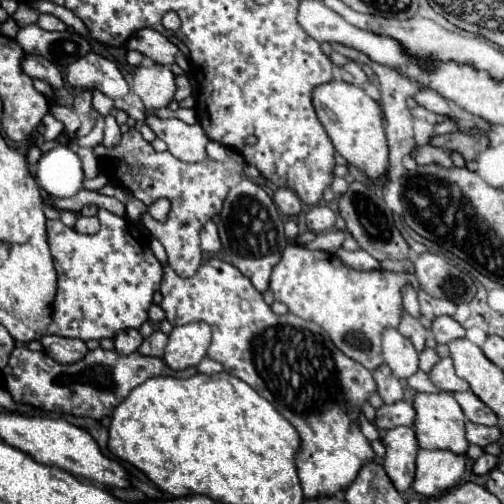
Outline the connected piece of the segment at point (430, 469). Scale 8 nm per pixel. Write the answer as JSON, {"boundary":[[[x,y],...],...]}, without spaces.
{"boundary":[[[418,450],[412,488],[426,498],[440,496],[460,482],[464,466],[466,460],[462,454],[450,450]]]}

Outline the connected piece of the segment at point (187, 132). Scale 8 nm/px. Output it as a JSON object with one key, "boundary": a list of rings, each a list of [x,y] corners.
{"boundary":[[[146,114],[146,126],[152,128],[152,132],[168,144],[168,152],[182,160],[182,162],[204,162],[208,158],[206,154],[206,134],[200,124],[188,126],[178,118],[158,118],[156,114]]]}

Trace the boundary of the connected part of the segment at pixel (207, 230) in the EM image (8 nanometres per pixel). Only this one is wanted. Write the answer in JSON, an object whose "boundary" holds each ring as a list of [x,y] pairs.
{"boundary":[[[210,220],[206,222],[206,226],[200,232],[200,242],[202,242],[202,250],[204,252],[218,252],[220,250],[220,238],[218,238],[218,230],[216,224]]]}

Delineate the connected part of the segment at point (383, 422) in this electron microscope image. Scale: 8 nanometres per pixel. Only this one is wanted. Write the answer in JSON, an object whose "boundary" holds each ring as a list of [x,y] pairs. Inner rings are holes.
{"boundary":[[[404,400],[390,406],[384,404],[376,410],[374,426],[380,430],[390,430],[396,426],[412,426],[412,424],[414,424],[414,408]]]}

